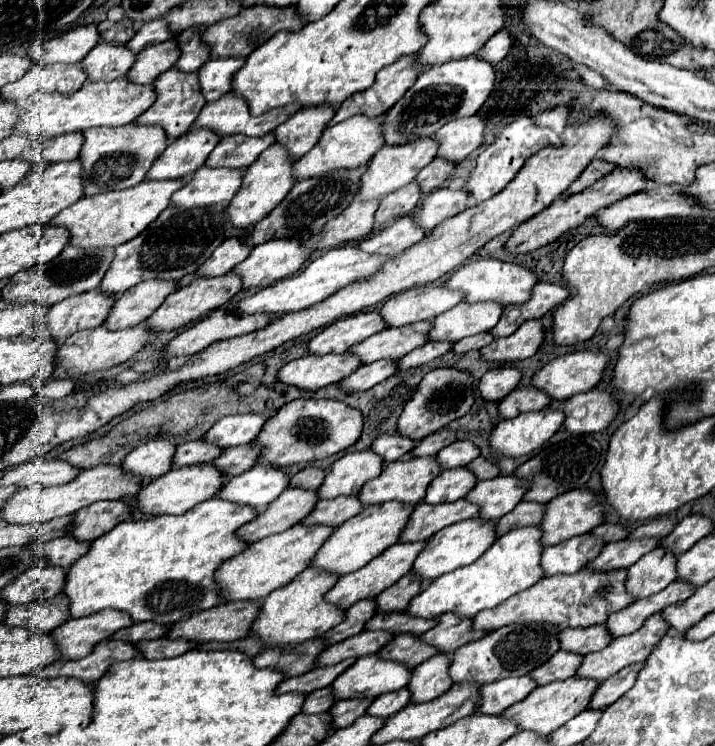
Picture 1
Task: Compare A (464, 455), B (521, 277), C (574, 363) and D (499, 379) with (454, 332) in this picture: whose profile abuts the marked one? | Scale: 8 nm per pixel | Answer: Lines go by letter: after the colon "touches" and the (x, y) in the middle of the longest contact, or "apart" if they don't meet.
A: apart
B: touches (485, 302)
C: apart
D: apart

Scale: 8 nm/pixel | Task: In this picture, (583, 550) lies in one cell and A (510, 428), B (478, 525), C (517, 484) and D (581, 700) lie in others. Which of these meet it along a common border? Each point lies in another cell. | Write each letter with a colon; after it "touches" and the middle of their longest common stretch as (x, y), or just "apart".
A: apart
B: apart
C: apart
D: apart

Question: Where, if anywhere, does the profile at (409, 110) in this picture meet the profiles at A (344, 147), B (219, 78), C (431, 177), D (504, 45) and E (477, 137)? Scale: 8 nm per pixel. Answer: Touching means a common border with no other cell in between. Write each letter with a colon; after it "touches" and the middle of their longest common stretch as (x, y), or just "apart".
A: touches (383, 130)
B: apart
C: apart
D: touches (484, 59)
E: touches (453, 120)

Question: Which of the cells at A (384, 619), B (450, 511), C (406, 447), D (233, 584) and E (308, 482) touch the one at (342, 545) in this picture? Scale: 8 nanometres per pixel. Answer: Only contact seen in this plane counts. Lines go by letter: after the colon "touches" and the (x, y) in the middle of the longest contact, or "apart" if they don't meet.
A: apart
B: touches (408, 523)
C: apart
D: touches (321, 546)
E: apart

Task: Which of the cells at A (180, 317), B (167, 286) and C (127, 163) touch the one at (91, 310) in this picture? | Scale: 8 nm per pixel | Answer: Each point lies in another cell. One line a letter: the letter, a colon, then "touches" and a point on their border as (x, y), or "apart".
A: apart
B: touches (110, 309)
C: apart

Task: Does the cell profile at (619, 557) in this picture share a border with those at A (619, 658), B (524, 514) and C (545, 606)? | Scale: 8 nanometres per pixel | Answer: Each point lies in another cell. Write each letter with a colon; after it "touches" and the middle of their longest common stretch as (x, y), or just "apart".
A: apart
B: apart
C: touches (606, 570)

